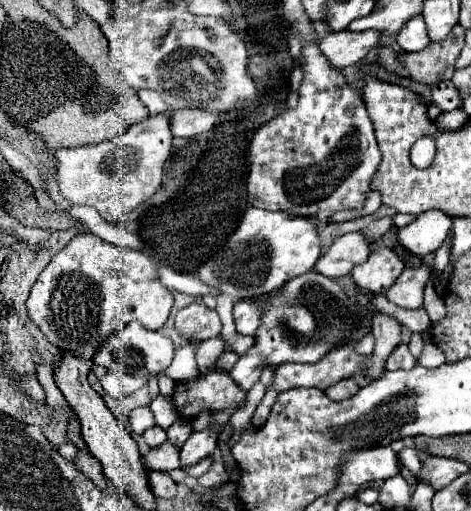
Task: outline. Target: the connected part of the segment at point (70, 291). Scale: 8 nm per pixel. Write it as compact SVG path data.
M95 234L75 236L61 252L57 252L47 268L39 274L31 296L27 300L29 318L41 330L41 334L57 348L75 354L83 360L91 360L101 344L115 332L119 332L131 320L139 320L149 330L159 330L165 326L173 308L173 294L159 282L157 264L139 250L109 244Z

